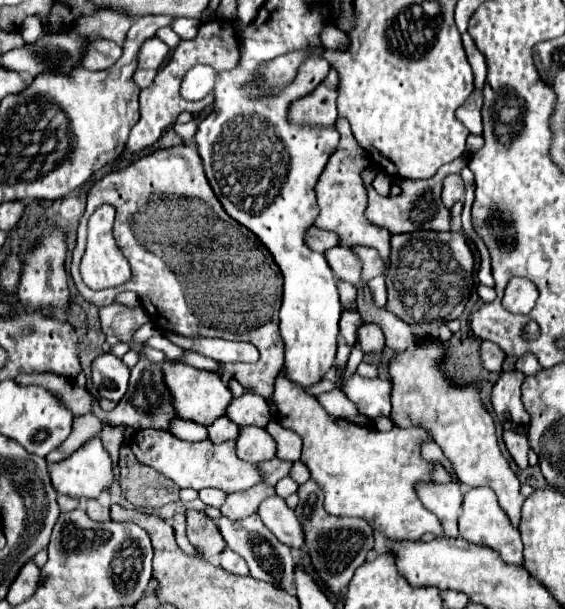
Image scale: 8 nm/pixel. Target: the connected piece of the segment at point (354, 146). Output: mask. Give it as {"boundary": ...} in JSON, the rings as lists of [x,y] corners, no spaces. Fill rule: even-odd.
{"boundary":[[[338,118],[336,128],[340,132],[340,144],[338,144],[336,152],[332,154],[332,158],[328,160],[328,164],[326,164],[324,172],[320,174],[320,180],[316,184],[316,198],[318,198],[320,212],[318,212],[316,220],[314,220],[314,226],[338,234],[340,246],[358,244],[358,246],[376,248],[382,262],[388,266],[388,262],[390,262],[388,260],[390,258],[390,232],[370,224],[366,220],[366,216],[364,216],[368,196],[366,196],[366,188],[364,188],[362,178],[360,178],[360,172],[366,168],[368,156],[366,156],[364,148],[358,146],[358,142],[356,142],[356,138],[354,138],[354,134],[350,130],[348,120]]]}

